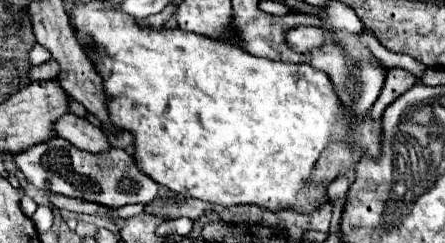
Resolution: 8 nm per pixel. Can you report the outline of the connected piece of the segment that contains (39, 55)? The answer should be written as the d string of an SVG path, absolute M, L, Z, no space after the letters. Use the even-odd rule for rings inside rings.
M34 45L34 49L30 51L30 63L32 65L41 65L51 58L50 51L42 45Z

